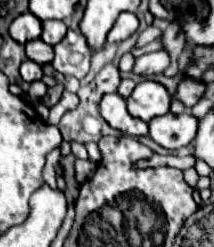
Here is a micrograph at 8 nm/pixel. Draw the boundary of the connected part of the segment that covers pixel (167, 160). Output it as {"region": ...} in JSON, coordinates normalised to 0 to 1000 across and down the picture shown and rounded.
{"region":[[[720,628],[701,652],[654,652],[636,660],[636,676],[748,676],[748,668],[776,668],[776,676],[822,676],[822,684],[879,684],[879,676],[907,676],[916,644],[897,628],[869,628],[869,636],[832,636],[832,628]]]}

